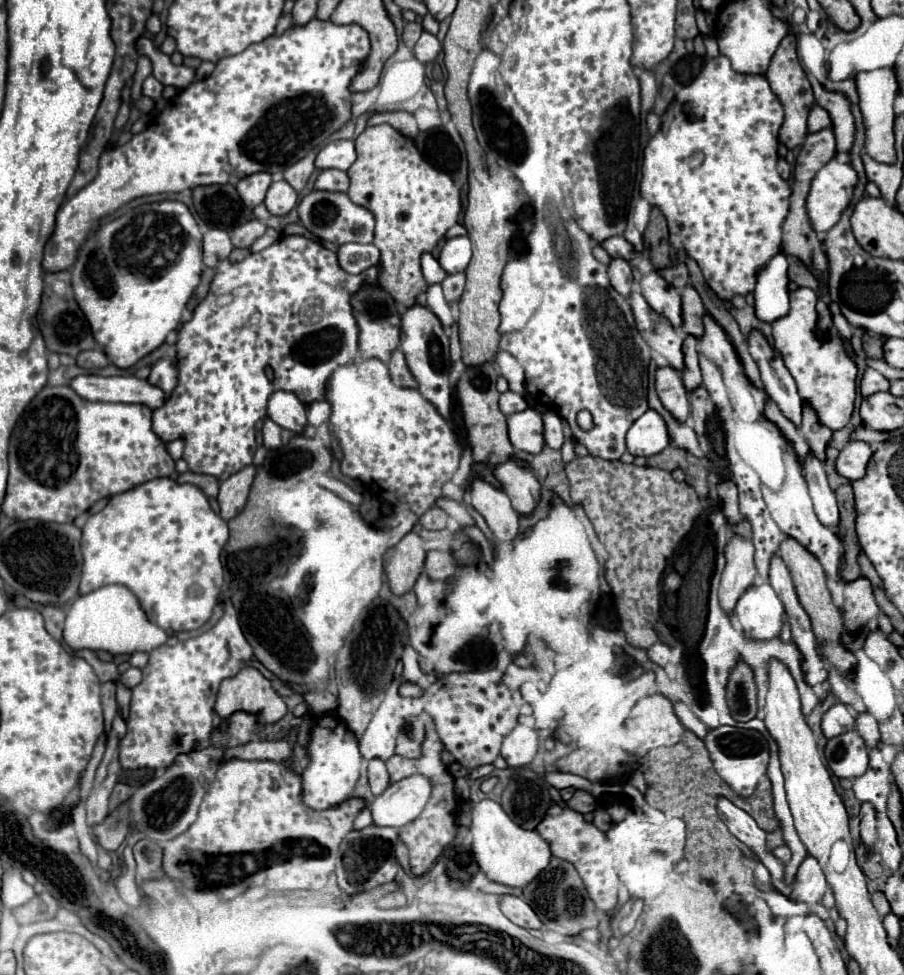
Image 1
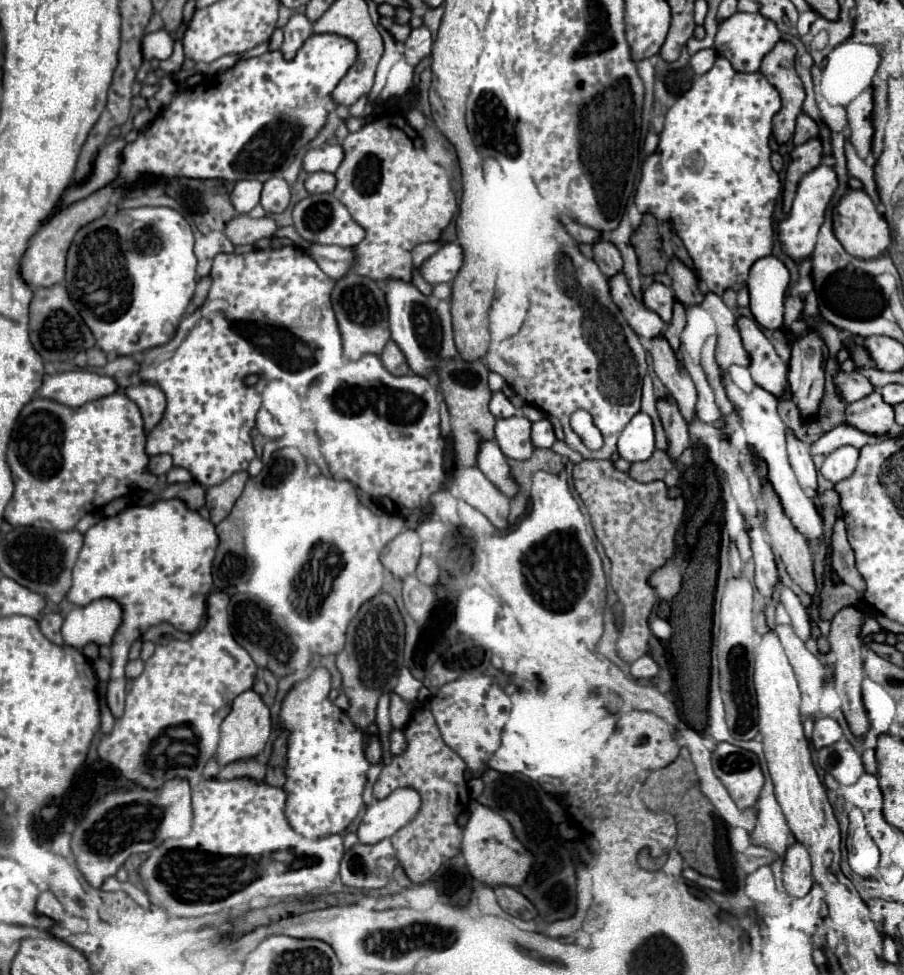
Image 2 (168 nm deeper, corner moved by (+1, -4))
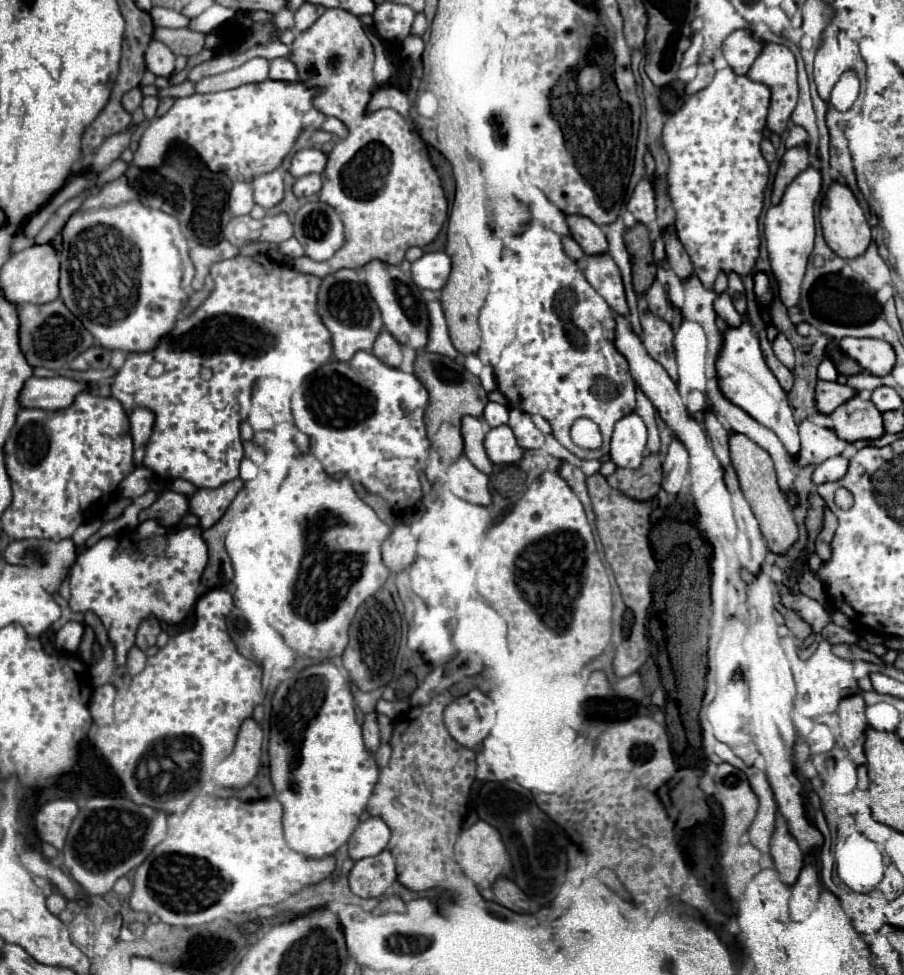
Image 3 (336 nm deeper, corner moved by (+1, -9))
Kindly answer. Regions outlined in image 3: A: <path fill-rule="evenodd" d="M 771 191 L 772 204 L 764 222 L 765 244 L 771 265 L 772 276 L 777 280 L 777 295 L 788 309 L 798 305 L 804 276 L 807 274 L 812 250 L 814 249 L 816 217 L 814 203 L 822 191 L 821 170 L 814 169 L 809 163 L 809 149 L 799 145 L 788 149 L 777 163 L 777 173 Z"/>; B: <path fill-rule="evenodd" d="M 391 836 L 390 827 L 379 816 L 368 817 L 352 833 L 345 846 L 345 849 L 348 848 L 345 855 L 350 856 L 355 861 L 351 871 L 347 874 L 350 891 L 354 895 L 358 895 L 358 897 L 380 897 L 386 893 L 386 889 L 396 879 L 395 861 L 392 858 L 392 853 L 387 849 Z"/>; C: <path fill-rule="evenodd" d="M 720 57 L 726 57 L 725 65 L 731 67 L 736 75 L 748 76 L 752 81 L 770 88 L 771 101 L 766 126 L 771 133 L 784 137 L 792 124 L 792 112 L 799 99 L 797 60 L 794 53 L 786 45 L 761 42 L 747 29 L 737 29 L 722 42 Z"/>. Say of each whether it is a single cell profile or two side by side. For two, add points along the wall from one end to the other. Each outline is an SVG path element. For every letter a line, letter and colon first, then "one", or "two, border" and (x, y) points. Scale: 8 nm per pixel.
A: two, border (809, 165), (785, 189), (779, 202), (773, 206)
B: two, border (386, 848), (383, 848), (373, 856), (359, 858), (355, 862)
C: two, border (765, 43), (749, 67), (747, 75)

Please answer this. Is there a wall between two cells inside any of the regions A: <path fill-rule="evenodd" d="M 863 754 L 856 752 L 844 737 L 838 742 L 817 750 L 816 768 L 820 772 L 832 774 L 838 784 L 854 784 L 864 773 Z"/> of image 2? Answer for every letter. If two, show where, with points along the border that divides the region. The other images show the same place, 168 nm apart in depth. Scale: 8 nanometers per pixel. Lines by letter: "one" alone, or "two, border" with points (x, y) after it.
A: one

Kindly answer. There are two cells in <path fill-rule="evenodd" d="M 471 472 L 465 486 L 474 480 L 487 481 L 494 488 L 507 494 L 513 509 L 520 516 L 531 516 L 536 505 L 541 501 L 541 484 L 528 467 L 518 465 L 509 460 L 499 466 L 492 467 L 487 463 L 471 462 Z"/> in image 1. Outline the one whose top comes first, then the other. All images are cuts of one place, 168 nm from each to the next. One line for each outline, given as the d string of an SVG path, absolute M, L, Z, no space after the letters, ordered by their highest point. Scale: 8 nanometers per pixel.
M509 460L494 467L495 479L502 484L513 509L520 516L531 516L541 501L541 484L528 467Z
M471 462L470 464L473 468L471 468L471 472L469 472L469 478L467 478L467 481L465 486L469 486L472 484L472 481L474 480L483 480L487 481L488 484L494 485L494 488L497 488L498 490L502 490L502 484L499 483L499 480L495 479L494 476L494 467L487 463L479 463L479 462Z

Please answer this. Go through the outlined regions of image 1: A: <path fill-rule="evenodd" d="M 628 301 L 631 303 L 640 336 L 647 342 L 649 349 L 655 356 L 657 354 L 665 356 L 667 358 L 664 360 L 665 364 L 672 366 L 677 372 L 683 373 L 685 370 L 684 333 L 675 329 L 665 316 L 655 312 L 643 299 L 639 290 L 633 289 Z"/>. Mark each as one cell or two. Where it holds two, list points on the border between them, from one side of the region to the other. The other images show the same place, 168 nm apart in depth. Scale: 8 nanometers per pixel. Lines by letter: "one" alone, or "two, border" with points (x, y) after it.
A: one

